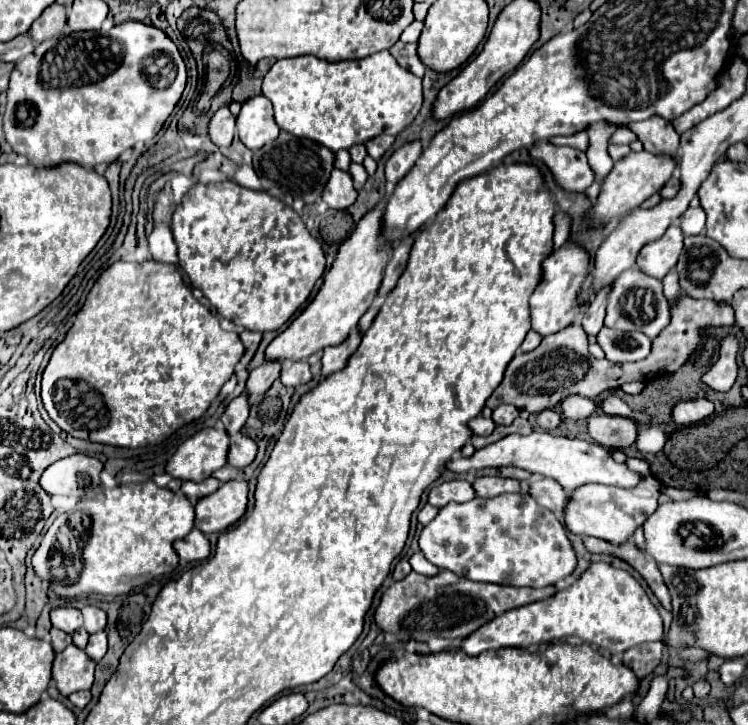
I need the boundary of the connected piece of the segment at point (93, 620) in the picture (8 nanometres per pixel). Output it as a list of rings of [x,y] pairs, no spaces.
[[[86,605],[86,607],[82,607],[82,615],[84,615],[84,629],[88,633],[104,631],[104,627],[106,627],[106,613],[102,609]]]

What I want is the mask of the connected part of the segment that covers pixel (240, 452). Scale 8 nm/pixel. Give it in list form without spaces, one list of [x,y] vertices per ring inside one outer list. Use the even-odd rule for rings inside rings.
[[[240,437],[232,441],[232,447],[228,451],[228,465],[234,469],[244,469],[246,465],[250,465],[256,457],[256,443],[248,437]]]

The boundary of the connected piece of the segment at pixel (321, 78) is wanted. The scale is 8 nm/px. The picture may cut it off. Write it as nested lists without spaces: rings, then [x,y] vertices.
[[[380,51],[364,59],[336,63],[302,55],[292,59],[278,59],[264,75],[262,95],[272,101],[274,119],[280,129],[296,137],[308,137],[336,153],[340,149],[350,149],[356,143],[366,143],[368,139],[382,133],[398,135],[410,121],[414,121],[422,107],[422,79],[400,67],[388,51]]]

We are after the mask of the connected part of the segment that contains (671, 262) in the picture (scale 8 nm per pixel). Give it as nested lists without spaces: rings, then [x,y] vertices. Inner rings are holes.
[[[678,225],[668,227],[668,231],[660,239],[648,243],[640,251],[640,255],[636,259],[636,265],[646,275],[652,275],[654,279],[662,280],[662,277],[670,269],[676,267],[676,261],[682,253],[682,239],[684,239],[684,235],[682,235]]]

